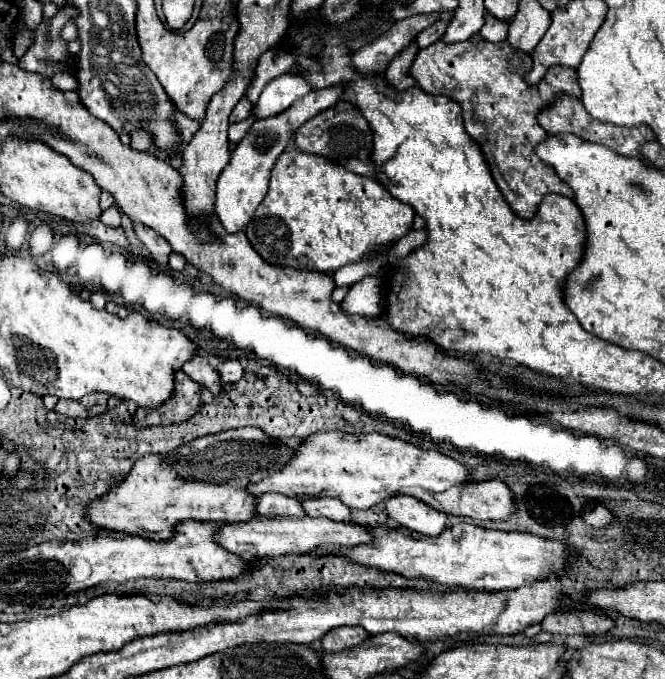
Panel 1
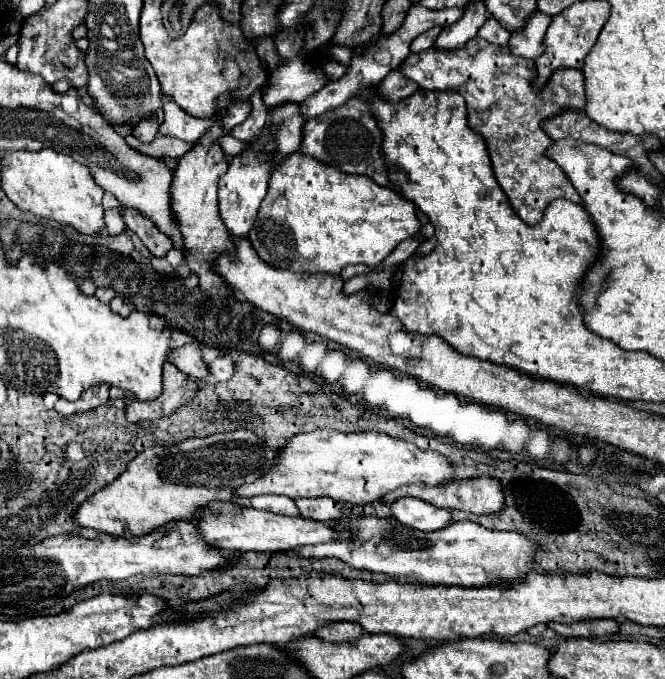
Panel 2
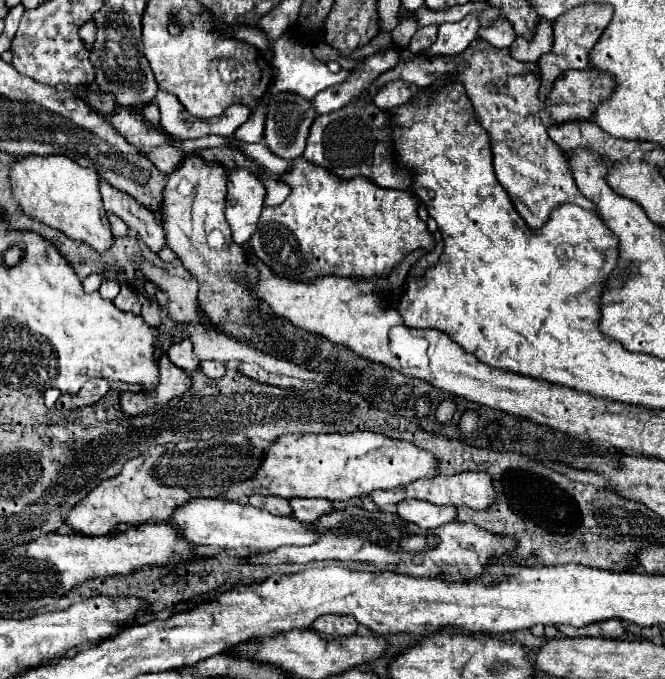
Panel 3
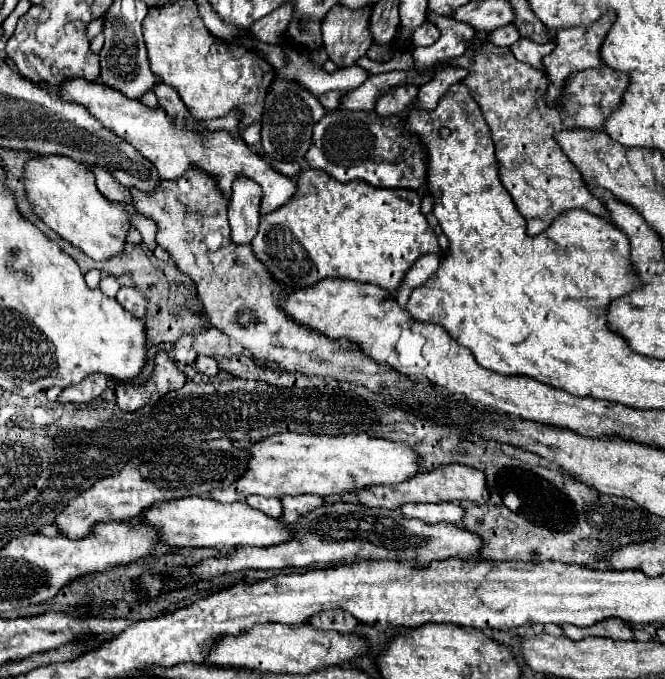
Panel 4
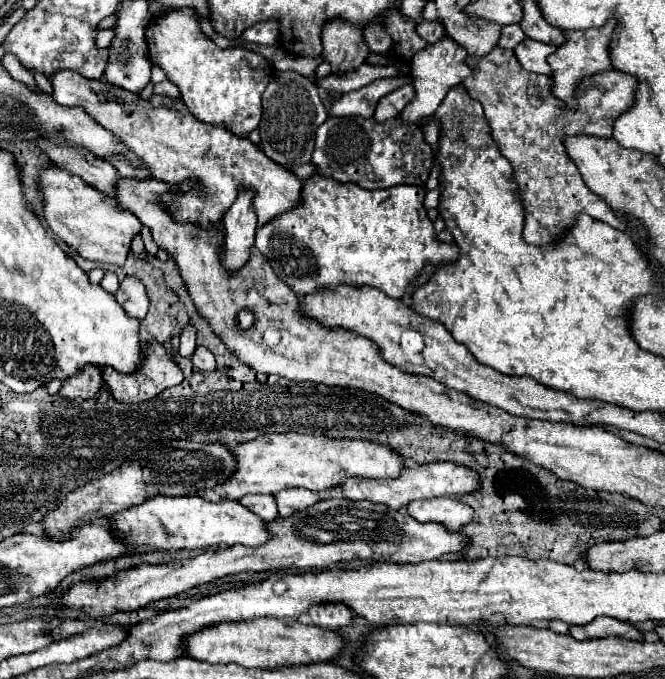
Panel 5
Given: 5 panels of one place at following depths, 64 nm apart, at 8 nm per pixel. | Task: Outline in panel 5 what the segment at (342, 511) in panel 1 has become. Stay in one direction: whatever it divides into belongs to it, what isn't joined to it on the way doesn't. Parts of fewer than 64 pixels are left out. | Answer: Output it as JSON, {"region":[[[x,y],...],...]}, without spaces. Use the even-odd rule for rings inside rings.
{"region":[[[290,488],[290,490],[278,492],[274,498],[278,502],[278,514],[284,518],[288,518],[294,512],[300,512],[300,510],[304,510],[320,500],[318,492],[310,492],[304,488]]]}

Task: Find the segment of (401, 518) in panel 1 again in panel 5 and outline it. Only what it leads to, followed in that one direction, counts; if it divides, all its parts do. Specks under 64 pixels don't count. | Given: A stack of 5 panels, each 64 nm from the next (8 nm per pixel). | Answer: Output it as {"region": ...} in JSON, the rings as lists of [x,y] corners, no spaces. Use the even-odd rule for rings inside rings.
{"region":[[[434,498],[434,500],[416,500],[406,506],[408,514],[418,522],[438,522],[450,530],[460,530],[472,520],[472,508],[462,504],[456,498]]]}

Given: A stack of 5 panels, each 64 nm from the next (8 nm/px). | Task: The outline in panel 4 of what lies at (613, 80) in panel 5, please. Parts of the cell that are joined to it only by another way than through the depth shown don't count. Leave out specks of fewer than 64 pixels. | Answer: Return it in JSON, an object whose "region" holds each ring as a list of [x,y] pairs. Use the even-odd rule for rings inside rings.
{"region":[[[486,42],[474,48],[468,56],[472,62],[466,68],[468,76],[464,78],[464,84],[480,106],[486,124],[490,126],[500,180],[510,192],[518,212],[526,218],[528,234],[536,236],[544,232],[552,220],[568,208],[586,208],[592,214],[608,218],[604,204],[596,196],[590,196],[590,190],[578,176],[578,168],[556,144],[554,132],[568,128],[600,130],[610,112],[620,104],[620,98],[628,86],[628,76],[608,66],[574,72],[566,80],[566,92],[562,100],[556,106],[546,106],[546,76],[538,74],[538,70],[530,64],[518,62],[510,48],[498,48]]]}

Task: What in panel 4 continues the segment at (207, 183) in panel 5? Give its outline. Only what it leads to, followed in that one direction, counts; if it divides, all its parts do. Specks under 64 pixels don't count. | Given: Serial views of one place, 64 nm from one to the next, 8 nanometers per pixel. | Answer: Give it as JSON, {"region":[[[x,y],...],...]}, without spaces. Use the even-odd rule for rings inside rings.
{"region":[[[74,78],[74,80],[60,84],[60,96],[68,102],[76,102],[76,104],[86,106],[86,110],[92,116],[96,116],[106,128],[114,130],[120,138],[124,138],[128,144],[132,144],[146,160],[150,160],[156,166],[158,176],[162,180],[176,180],[190,166],[200,166],[206,172],[216,176],[220,190],[226,194],[226,198],[230,198],[230,188],[232,188],[234,178],[238,174],[244,174],[262,186],[262,192],[264,192],[262,194],[262,210],[260,210],[262,214],[268,214],[268,212],[280,208],[296,192],[296,182],[292,182],[290,178],[276,172],[268,164],[268,160],[258,156],[250,146],[246,146],[240,138],[236,138],[228,132],[194,134],[190,130],[178,130],[174,126],[174,120],[170,120],[162,108],[150,110],[138,100],[130,100],[126,96],[120,96],[118,90],[112,90],[104,84],[88,82],[84,78]]]}

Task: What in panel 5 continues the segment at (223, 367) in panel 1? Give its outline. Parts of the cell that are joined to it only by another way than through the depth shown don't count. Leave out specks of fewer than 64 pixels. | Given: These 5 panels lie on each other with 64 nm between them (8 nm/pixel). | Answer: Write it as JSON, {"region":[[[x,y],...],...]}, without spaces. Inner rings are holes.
{"region":[[[198,346],[194,356],[192,356],[192,364],[198,368],[198,370],[204,370],[204,372],[212,372],[216,370],[216,362],[214,362],[214,354],[204,348],[204,346]]]}

